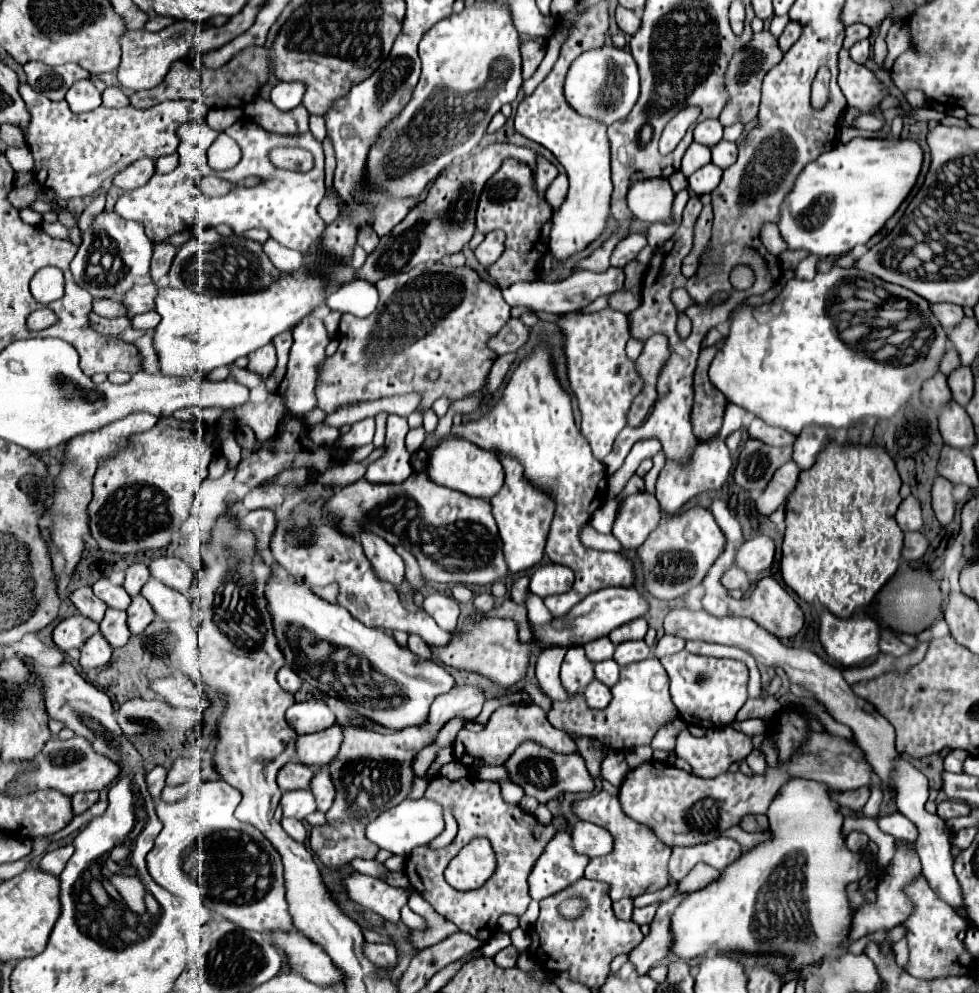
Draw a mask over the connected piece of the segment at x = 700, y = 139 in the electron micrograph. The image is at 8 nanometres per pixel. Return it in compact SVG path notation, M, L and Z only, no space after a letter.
M706 120L706 122L700 122L696 128L694 128L694 142L698 144L704 144L704 146L714 146L722 140L722 124L718 120Z

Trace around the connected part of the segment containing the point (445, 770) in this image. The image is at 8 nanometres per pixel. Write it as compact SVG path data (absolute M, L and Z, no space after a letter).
M455 759L455 761L443 765L439 770L439 774L449 780L456 780L468 776L468 767Z

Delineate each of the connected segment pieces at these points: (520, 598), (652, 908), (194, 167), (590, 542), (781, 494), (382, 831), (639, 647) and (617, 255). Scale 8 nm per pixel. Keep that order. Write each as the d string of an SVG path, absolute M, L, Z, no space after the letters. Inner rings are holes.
M520 576L520 578L512 584L510 596L514 598L514 602L524 604L524 598L526 598L526 592L528 592L528 584L530 584L530 578L528 578L528 576Z
M654 902L654 904L648 904L648 906L640 908L640 910L634 910L634 914L632 914L632 922L636 922L638 926L642 926L642 924L650 924L650 920L654 918L658 906L660 906L660 902Z
M240 118L236 124L232 124L230 128L226 128L226 134L230 138L236 140L236 144L240 146L242 150L242 158L240 162L230 168L230 170L212 170L208 166L208 148L212 146L212 142L218 138L220 132L212 130L206 122L186 122L178 128L178 136L180 136L180 146L178 146L178 156L180 156L180 162L178 162L178 168L172 170L170 174L154 174L150 178L148 184L136 188L136 190L130 190L130 192L124 192L118 202L116 202L116 212L122 216L122 218L134 218L138 222L142 222L144 226L150 226L150 236L152 236L152 226L166 226L168 228L168 237L181 232L182 230L188 230L188 224L192 222L192 226L202 226L202 228L214 228L218 224L228 224L232 226L232 230L236 234L242 234L250 228L264 228L270 232L270 236L280 242L282 246L286 248L292 248L292 250L298 250L302 254L308 252L308 248L316 242L316 238L322 234L322 230L326 228L326 224L322 222L322 218L318 216L316 212L316 206L320 204L320 200L324 198L326 194L326 186L324 186L324 152L322 152L322 144L312 136L312 132L306 132L306 134L276 134L276 132L266 132L264 128L260 128L258 124L254 124L254 120L250 118ZM276 146L292 146L292 148L306 148L314 154L314 168L310 172L292 172L292 170L280 170L280 168L274 168L268 160L268 152ZM202 176L220 176L224 180L230 180L234 186L228 194L220 196L220 198L208 198L200 192L198 188L198 180ZM250 176L256 176L260 178L260 184L258 186L244 186L242 182Z
M586 524L580 532L580 542L586 548L592 550L608 550L608 552L620 552L620 542L614 540L612 534L600 534L590 524Z
M792 460L786 462L784 466L780 466L778 472L772 476L768 488L756 500L756 510L762 516L770 516L774 510L778 510L784 504L786 496L794 490L794 486L798 482L798 474L800 474L800 468Z
M418 798L418 800L406 800L386 814L380 814L370 826L366 828L366 836L378 844L380 848L398 854L398 856L408 856L414 848L428 844L436 836L440 836L444 830L444 818L442 818L442 806L434 800L428 798Z
M644 640L622 642L616 646L616 652L614 652L614 660L618 662L618 666L640 662L640 660L646 660L648 656L650 656L650 648L646 646Z
M632 234L626 240L620 240L616 244L616 248L614 248L610 264L612 266L624 266L624 264L628 264L638 254L638 250L642 250L644 244L646 244L646 238L642 234Z

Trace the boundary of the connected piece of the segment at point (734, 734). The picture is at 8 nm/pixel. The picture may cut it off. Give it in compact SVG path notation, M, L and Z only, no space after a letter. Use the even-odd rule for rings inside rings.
M726 726L726 728L712 728L706 736L694 737L686 727L677 736L675 751L678 757L684 758L694 774L700 774L702 778L714 778L718 774L728 772L732 762L738 762L746 758L754 750L750 736Z

